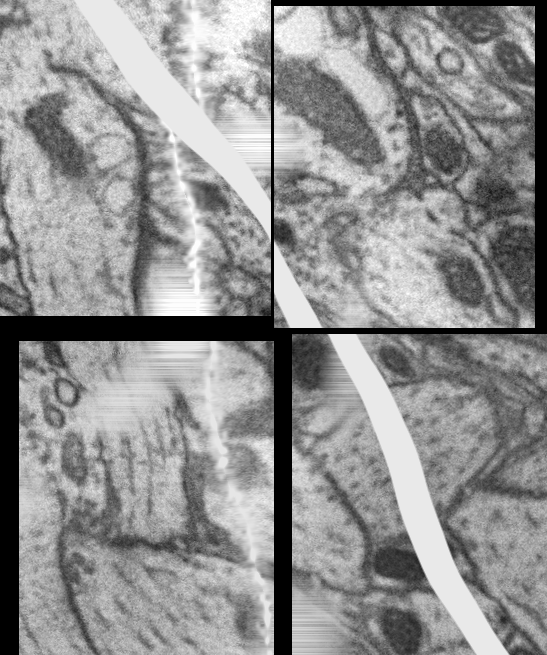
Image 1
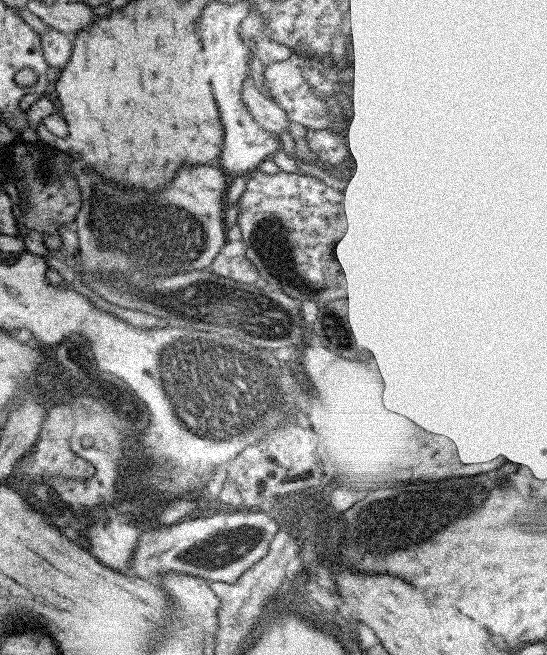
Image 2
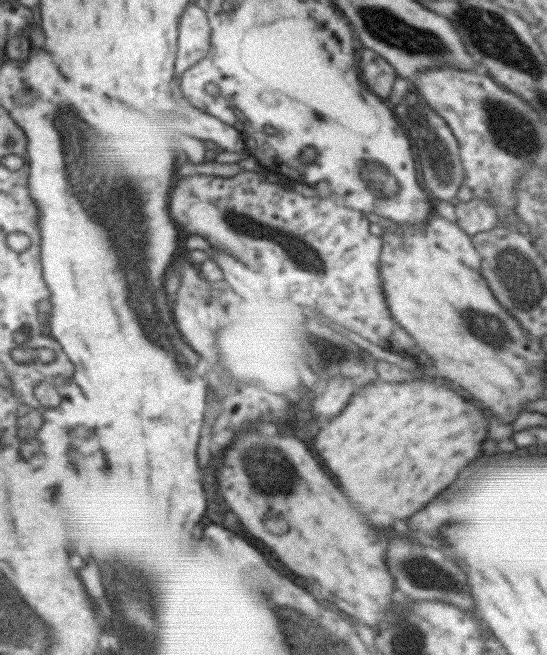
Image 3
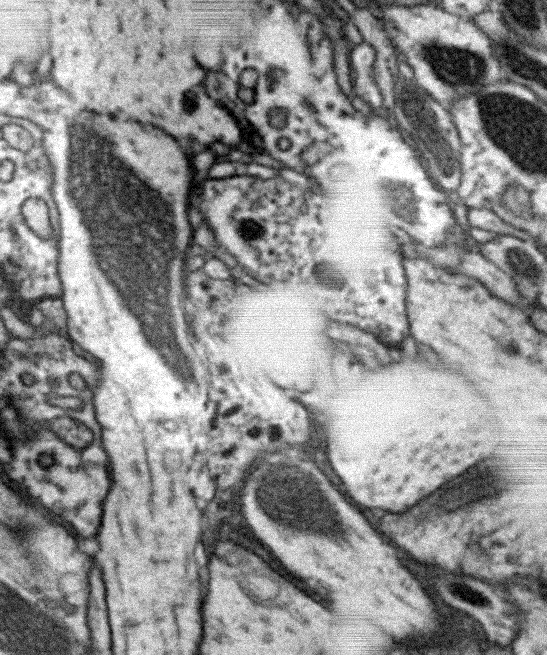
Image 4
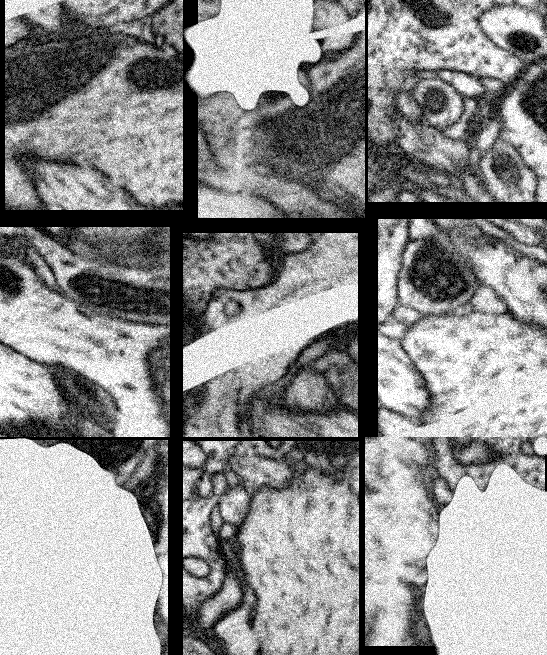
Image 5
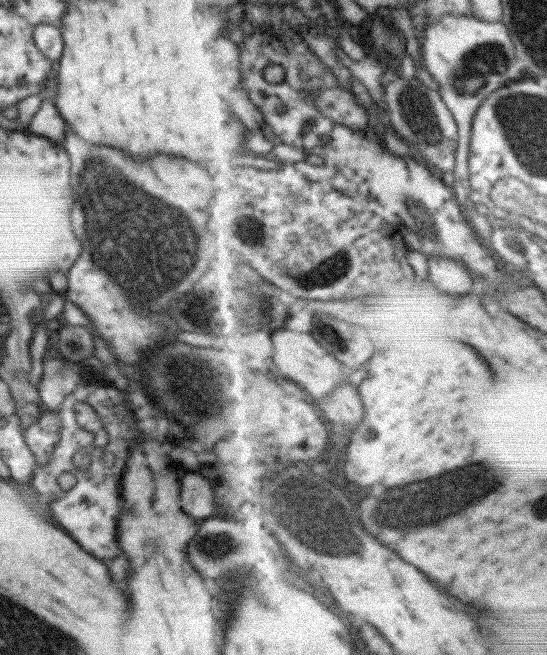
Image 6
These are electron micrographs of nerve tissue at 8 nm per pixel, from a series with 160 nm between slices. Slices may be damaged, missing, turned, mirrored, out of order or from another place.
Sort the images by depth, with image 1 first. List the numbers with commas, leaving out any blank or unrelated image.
1, 3, 4, 6, 2, 5

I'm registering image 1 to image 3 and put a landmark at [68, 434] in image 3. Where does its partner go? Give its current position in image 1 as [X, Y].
[76, 463]

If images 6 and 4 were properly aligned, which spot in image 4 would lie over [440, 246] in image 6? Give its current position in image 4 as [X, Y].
[441, 253]

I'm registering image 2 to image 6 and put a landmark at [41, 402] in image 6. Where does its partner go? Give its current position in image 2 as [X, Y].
[40, 395]

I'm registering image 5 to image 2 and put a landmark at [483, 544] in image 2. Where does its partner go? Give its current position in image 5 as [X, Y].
[126, 96]

